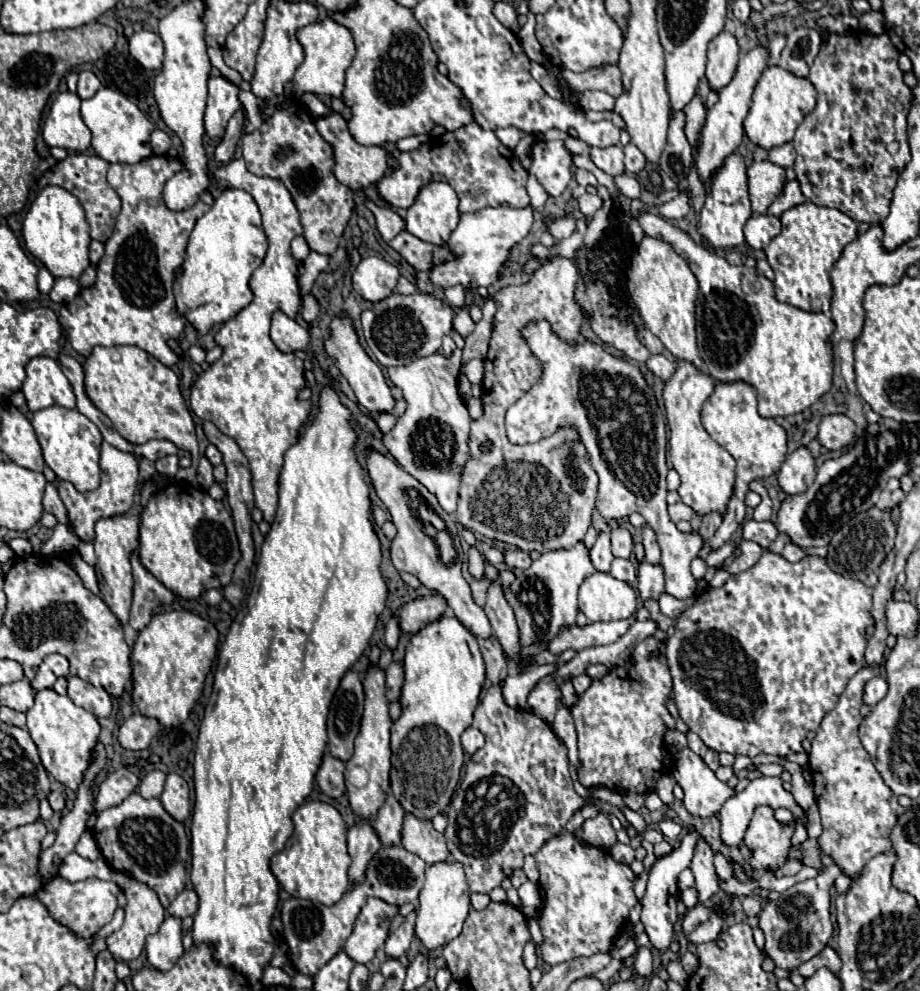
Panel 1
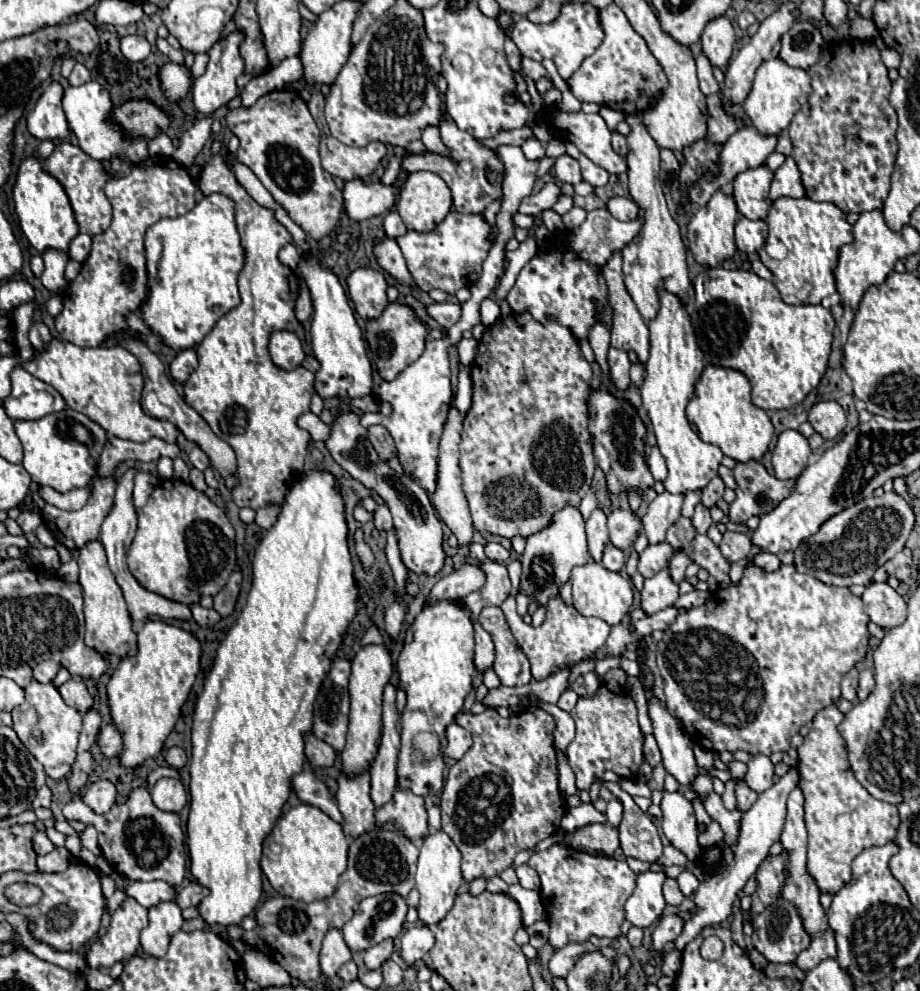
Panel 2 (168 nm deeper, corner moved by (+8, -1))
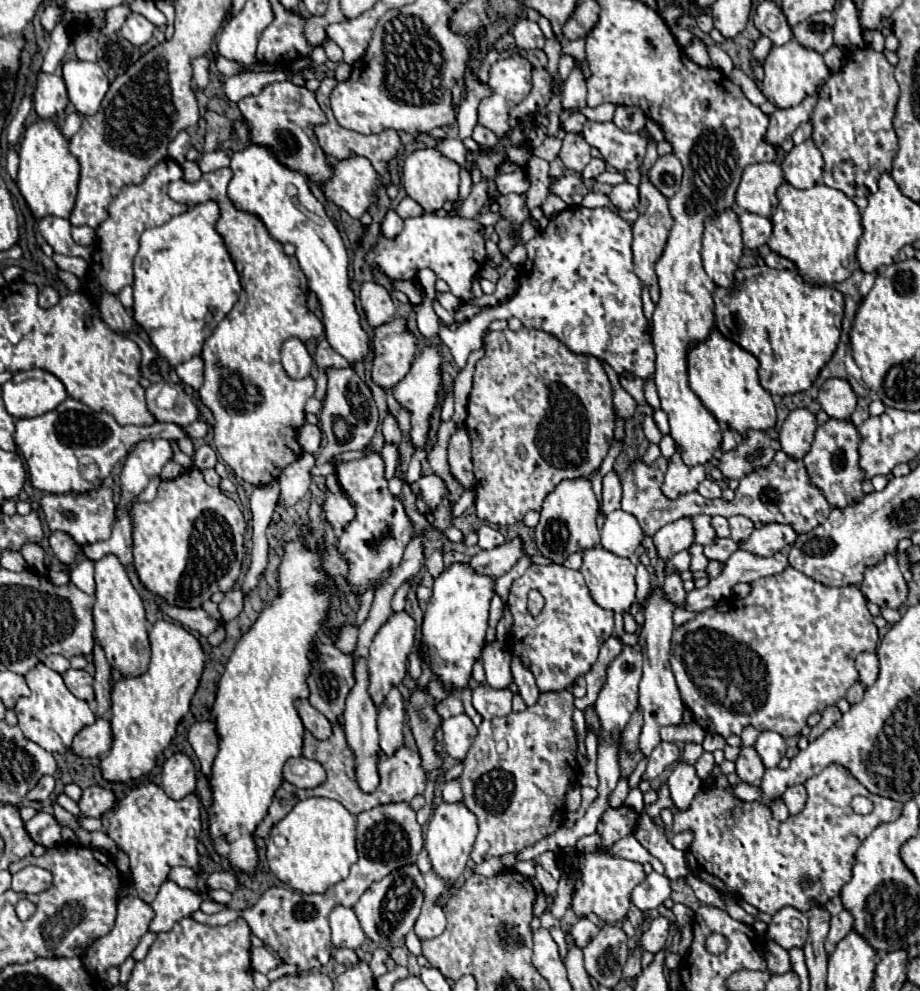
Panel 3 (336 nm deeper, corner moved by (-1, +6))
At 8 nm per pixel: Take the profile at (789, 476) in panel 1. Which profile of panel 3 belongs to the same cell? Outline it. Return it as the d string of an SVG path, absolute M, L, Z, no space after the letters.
M806 408L792 410L780 430L782 450L790 454L790 458L802 460L810 452L816 428L816 416L812 412L808 412Z

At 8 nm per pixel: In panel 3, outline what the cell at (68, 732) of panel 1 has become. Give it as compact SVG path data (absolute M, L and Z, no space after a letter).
M38 664L34 670L30 670L26 674L26 682L28 682L28 688L32 690L32 694L28 698L20 698L18 704L14 706L14 710L18 714L20 730L24 732L24 736L28 740L36 742L44 750L48 750L52 754L66 754L70 750L72 740L78 734L78 730L96 722L94 712L88 708L88 704L84 700L78 700L66 688L66 684L58 672L50 670L44 664Z

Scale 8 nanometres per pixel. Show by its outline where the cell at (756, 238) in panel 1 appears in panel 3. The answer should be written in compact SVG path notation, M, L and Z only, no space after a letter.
M742 212L740 226L742 226L742 236L744 236L744 246L752 248L752 250L766 244L772 234L772 222L758 214Z

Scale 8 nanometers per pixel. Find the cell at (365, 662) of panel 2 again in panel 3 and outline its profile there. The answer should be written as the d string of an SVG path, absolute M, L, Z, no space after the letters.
M406 612L392 614L384 622L384 626L378 630L378 634L374 636L374 642L372 642L370 654L368 654L368 676L370 676L368 692L370 692L370 698L376 704L376 708L382 706L382 702L386 700L386 694L392 690L392 686L398 686L404 680L408 654L414 646L414 636L416 636L416 624Z

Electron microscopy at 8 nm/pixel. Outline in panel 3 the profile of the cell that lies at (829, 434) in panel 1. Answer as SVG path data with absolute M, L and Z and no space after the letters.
M840 378L824 382L818 394L818 402L830 418L838 418L842 422L850 420L850 414L856 410L856 394L848 384L848 380Z

